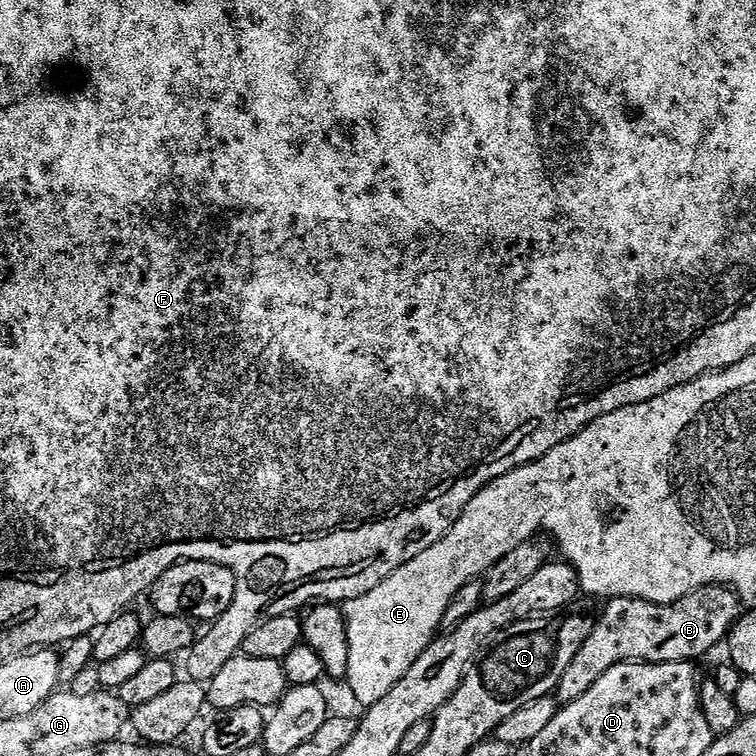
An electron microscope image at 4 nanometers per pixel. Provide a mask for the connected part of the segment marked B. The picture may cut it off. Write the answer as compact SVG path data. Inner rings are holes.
M718 586L700 588L672 604L651 604L648 600L631 598L612 598L607 604L604 617L595 621L592 633L578 650L574 662L570 662L570 670L562 674L558 689L561 701L576 700L586 694L586 690L590 690L590 686L594 686L594 682L606 674L606 670L619 664L665 664L679 660L696 662L715 644L723 645L728 639L729 632L720 626L718 616Z

